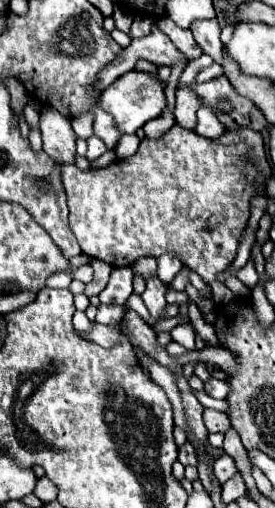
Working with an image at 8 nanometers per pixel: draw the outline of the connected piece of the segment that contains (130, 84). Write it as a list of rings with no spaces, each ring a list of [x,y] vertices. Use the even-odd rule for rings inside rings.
[[[129,71],[129,73],[121,75],[117,81],[113,81],[101,93],[101,107],[115,117],[121,133],[135,133],[147,121],[161,115],[161,111],[165,109],[165,93],[163,93],[161,83],[157,79],[153,79],[149,73]]]

